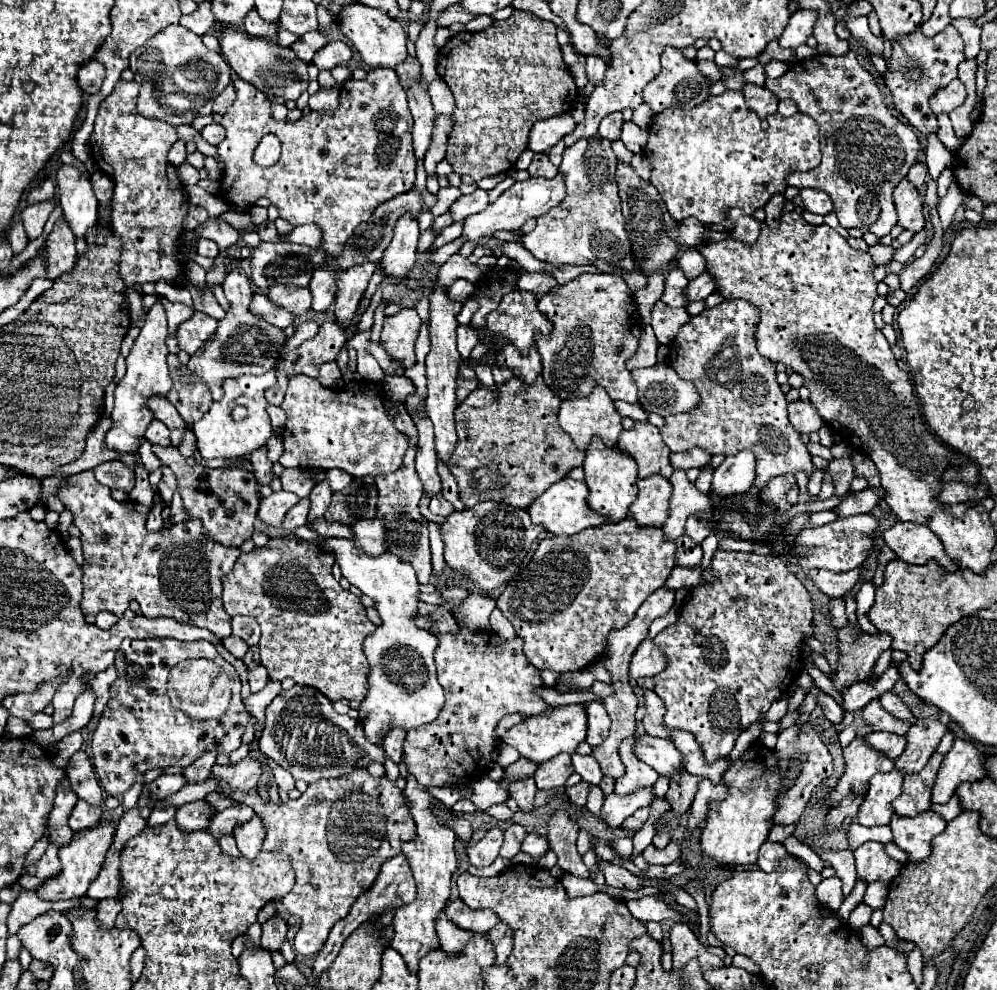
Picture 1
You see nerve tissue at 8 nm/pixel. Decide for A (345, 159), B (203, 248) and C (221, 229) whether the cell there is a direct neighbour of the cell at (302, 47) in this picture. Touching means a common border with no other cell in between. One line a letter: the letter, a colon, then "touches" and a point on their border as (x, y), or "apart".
A: apart
B: apart
C: apart

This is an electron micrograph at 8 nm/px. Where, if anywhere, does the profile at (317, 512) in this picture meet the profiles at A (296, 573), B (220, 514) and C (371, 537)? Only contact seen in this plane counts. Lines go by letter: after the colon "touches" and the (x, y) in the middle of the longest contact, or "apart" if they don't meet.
A: apart
B: apart
C: apart

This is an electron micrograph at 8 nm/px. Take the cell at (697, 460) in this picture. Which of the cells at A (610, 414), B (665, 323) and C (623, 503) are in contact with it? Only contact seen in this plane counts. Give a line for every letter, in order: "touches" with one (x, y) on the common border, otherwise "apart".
A: apart
B: apart
C: apart

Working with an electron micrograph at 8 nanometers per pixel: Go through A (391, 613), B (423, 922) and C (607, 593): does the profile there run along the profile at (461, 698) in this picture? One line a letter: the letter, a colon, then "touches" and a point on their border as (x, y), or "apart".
A: touches (439, 683)
B: touches (416, 780)
C: touches (526, 655)

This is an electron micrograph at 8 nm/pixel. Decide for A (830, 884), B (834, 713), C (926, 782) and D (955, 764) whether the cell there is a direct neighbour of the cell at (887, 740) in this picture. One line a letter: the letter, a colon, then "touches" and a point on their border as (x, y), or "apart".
A: apart
B: apart
C: apart
D: apart

